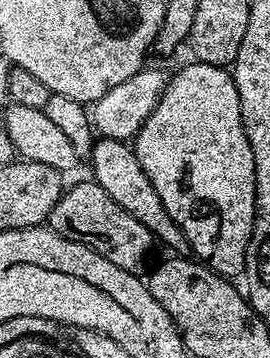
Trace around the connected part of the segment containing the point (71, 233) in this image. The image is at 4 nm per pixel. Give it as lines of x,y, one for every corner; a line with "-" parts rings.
93,179
79,181
72,189
71,186
64,188
61,199
57,199
51,212
49,228
73,243
81,243
97,251
97,255
109,259
113,267
121,267
121,271
139,275
143,268
148,268
147,260
151,257
153,244
149,227
145,227
145,223
137,223
129,211
117,207
117,203
113,203
113,199
109,199
109,195

